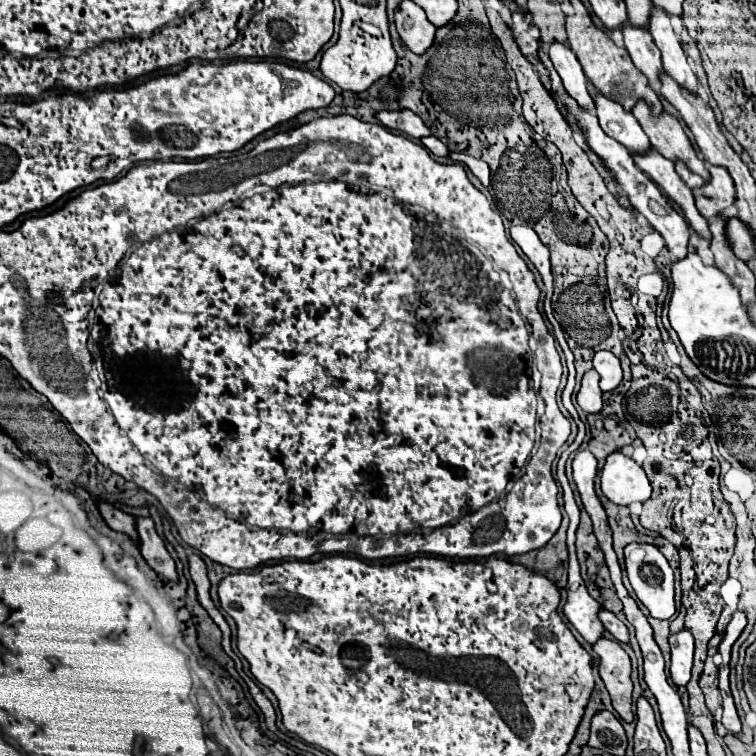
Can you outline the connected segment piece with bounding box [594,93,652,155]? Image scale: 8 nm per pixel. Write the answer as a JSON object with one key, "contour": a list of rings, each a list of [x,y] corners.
{"contour":[[[594,93],[594,101],[596,101],[596,115],[600,121],[600,127],[604,129],[606,135],[620,141],[634,155],[644,155],[646,151],[652,149],[636,117],[624,111],[620,103],[610,101],[600,93]]]}

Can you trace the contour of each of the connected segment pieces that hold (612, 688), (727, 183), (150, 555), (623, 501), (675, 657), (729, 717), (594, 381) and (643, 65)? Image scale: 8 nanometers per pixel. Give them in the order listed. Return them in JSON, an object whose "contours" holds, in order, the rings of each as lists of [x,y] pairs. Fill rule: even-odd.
{"contours":[[[[598,639],[592,645],[596,657],[598,657],[598,671],[600,677],[610,693],[612,705],[616,713],[624,721],[632,721],[632,681],[630,681],[630,657],[622,649],[618,641],[612,639]]],[[[712,165],[710,175],[712,179],[702,189],[694,189],[696,207],[706,219],[722,215],[728,207],[734,205],[734,199],[736,199],[734,181],[730,179],[730,173],[726,171],[726,167]]],[[[140,517],[140,519],[136,519],[136,529],[138,529],[138,539],[140,539],[140,553],[146,559],[146,563],[158,575],[162,575],[170,581],[178,581],[176,563],[170,557],[164,541],[158,537],[158,533],[154,529],[154,521]]],[[[620,451],[606,457],[606,465],[600,473],[600,487],[604,497],[616,505],[630,505],[634,501],[642,503],[652,491],[644,469]]],[[[680,631],[670,635],[670,649],[672,649],[672,665],[670,677],[674,685],[686,687],[692,673],[692,659],[694,659],[694,639],[690,631]]],[[[724,695],[724,697],[722,697],[722,707],[724,707],[722,725],[724,725],[730,733],[740,733],[740,719],[738,719],[738,713],[736,713],[732,695]]],[[[590,369],[582,377],[582,387],[578,391],[578,405],[584,413],[600,413],[602,411],[602,391],[598,387],[598,373]]],[[[624,23],[622,33],[624,33],[624,43],[632,57],[632,63],[636,65],[636,69],[640,69],[646,75],[650,87],[656,93],[660,93],[662,61],[660,61],[660,51],[658,51],[652,35],[648,33],[648,29],[634,27],[632,23]]]]}

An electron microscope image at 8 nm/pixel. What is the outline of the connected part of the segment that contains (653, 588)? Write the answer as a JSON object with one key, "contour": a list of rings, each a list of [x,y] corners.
{"contour":[[[630,543],[624,547],[626,555],[626,573],[632,583],[636,597],[656,619],[670,619],[674,615],[674,573],[666,561],[666,557],[658,551],[656,545],[650,543]]]}

